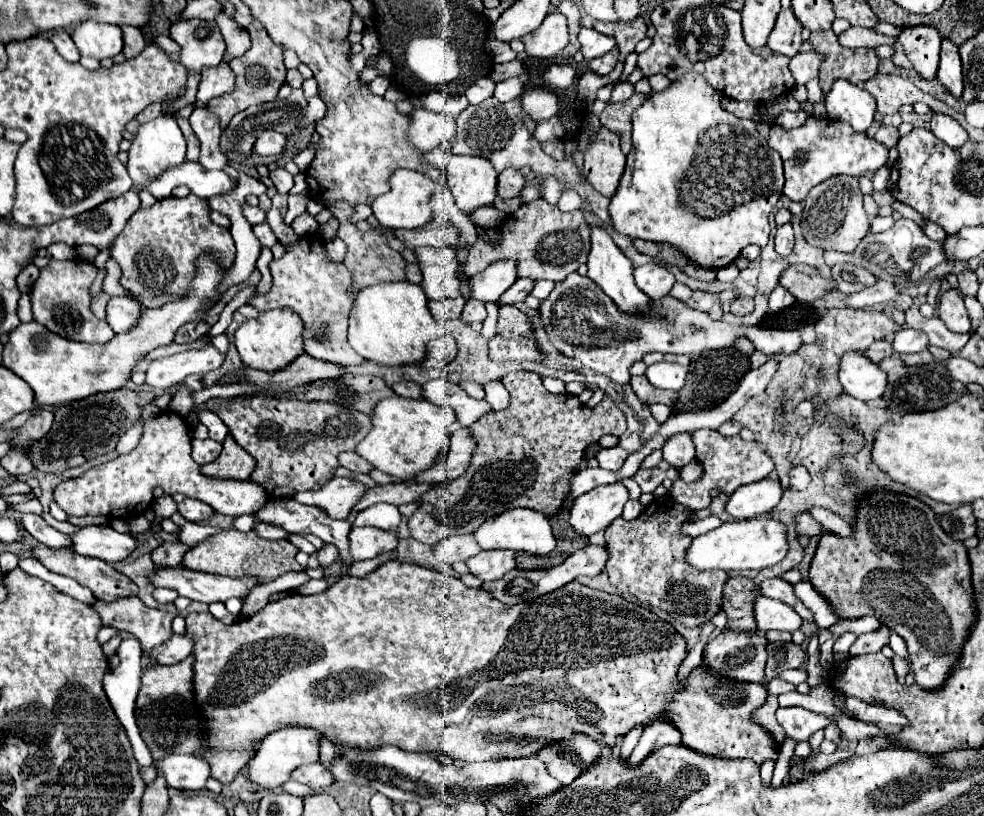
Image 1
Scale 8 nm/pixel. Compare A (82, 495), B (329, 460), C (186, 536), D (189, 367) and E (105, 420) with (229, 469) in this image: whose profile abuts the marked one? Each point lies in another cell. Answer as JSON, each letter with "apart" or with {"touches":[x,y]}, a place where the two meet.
{"A":{"touches":[220,478]},"B":{"touches":[245,452]},"C":"apart","D":"apart","E":"apart"}

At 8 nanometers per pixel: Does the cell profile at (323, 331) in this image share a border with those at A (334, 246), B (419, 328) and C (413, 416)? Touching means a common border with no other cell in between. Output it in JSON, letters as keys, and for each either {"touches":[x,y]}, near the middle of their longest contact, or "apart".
{"A":{"touches":[326,256]},"B":{"touches":[347,330]},"C":"apart"}

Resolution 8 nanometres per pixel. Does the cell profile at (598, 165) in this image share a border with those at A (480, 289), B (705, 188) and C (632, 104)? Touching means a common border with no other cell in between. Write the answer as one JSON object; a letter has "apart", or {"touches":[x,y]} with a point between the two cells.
{"A":"apart","B":{"touches":[619,182]},"C":{"touches":[616,135]}}

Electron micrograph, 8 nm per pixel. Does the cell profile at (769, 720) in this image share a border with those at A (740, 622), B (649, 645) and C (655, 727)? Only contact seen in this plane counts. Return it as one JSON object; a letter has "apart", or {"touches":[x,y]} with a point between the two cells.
{"A":"apart","B":{"touches":[763,725]},"C":"apart"}

